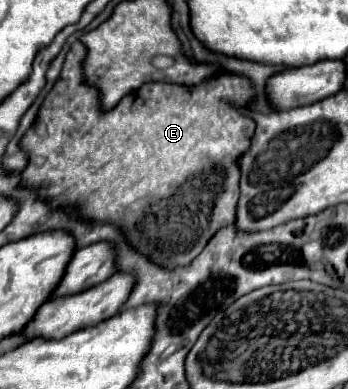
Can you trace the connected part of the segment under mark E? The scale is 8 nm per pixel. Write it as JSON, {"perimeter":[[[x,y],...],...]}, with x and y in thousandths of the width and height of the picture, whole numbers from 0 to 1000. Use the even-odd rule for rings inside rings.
{"perimeter":[[[227,103],[210,108],[175,195],[158,211],[152,231],[135,242],[106,314],[89,324],[89,334],[66,350],[60,360],[60,380],[78,386],[89,401],[83,427],[66,437],[66,473],[101,478],[112,483],[112,499],[124,509],[141,509],[152,530],[198,530],[216,524],[221,540],[261,560],[267,571],[325,571],[342,576],[359,591],[359,607],[371,612],[376,632],[394,638],[405,653],[422,653],[440,663],[440,674],[474,684],[474,689],[503,689],[503,684],[532,684],[543,679],[566,653],[578,653],[578,643],[595,632],[595,622],[624,602],[629,586],[670,576],[675,571],[675,530],[687,524],[687,463],[693,463],[693,437],[687,437],[687,406],[716,386],[721,375],[721,355],[733,344],[733,308],[693,293],[693,283],[704,272],[721,267],[721,257],[733,252],[733,226],[727,211],[710,195],[681,195],[681,190],[658,190],[658,185],[635,185],[618,201],[572,216],[572,221],[514,221],[514,216],[468,216],[468,211],[434,211],[434,216],[411,216],[399,231],[388,231],[382,242],[365,242],[359,252],[348,252],[348,262],[319,278],[319,283],[296,283],[290,272],[290,237],[279,221],[250,216],[250,206],[239,201],[239,159],[250,144],[250,123],[244,113],[233,113]]]}

